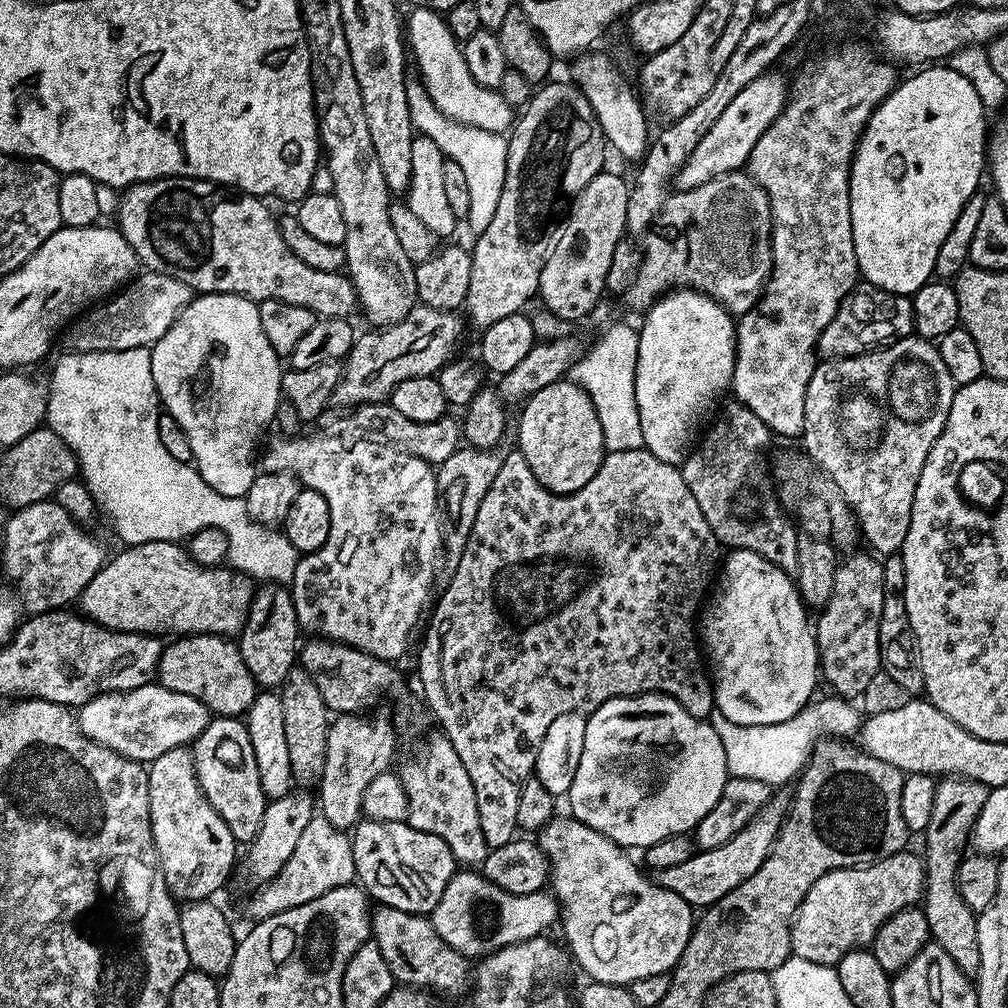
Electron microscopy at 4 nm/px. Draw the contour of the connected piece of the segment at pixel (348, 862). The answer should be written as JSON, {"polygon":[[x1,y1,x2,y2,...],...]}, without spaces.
{"polygon":[[313,815,312,821,302,830,294,854,272,880,261,883,248,900,248,912,253,921,265,920,274,914,282,914,294,906,302,906,338,886,346,886,356,880,354,850,349,833,343,828,330,826,322,815]]}

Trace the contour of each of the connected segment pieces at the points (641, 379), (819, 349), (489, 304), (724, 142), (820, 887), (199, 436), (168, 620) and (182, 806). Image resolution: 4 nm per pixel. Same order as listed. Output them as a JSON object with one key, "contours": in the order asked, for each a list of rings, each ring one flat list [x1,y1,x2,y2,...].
{"contours":[[[693,288,669,291,647,309,645,316,648,317,644,325,638,328,640,341,636,363,636,405,642,422,644,447,654,454,654,458,680,466,697,443,698,433,709,423,708,415,715,410,716,403,717,408,721,403,720,395,731,389,736,361,736,320,718,301]],[[867,282,857,283,851,294,838,306,838,314,834,314,834,318,830,318,830,326,826,326,826,330,822,330,822,334,816,343,816,355,821,361,841,356,859,356,861,352,875,350,881,346,892,344,895,340,913,335,913,322,914,310,909,297,887,292]],[[545,83,543,86,537,87,533,91,531,100,528,101,526,107,519,113,518,119,515,121,514,127,511,129,510,135,507,137,508,157,506,158,506,182,502,186,502,198,498,198,498,210,494,210,494,218,490,218,490,226,486,226,486,230,482,230,475,237,476,245,471,245,472,266,470,268,470,290,466,290,466,298,464,299,464,308,468,312,468,320,477,330,488,328,494,322,498,322,498,318,506,318,510,314,521,311,531,296,535,297,540,291,540,275,548,261,548,255,554,250,554,246,558,246,558,238,562,238,564,233,564,225,570,215,570,209,576,202,576,197,580,195,582,190,586,190,586,186,590,186,592,179,599,172,605,171,604,164,604,148,606,152,606,141,602,126,598,126,598,118,594,114,594,110,590,106,590,102,586,98,586,94,582,94,582,90,577,88,575,83,568,84,552,84]],[[769,70,758,78,754,78,754,82,750,82,750,86,746,86,746,90,742,90,742,94,737,94,734,102,730,102,730,106,726,106,726,110,722,110,722,118,718,118,718,122,714,122,714,126,710,126,710,130,706,130,706,134,702,134,702,138,694,146,688,160,676,173,674,184,677,189,683,190,702,186,702,182,710,182,710,178,718,178,727,172,741,171,747,165,758,138,762,138,762,134,766,134,768,127,776,121,778,114,788,102,790,95,789,81,787,79,784,81,783,74,776,71]],[[905,850,882,858,873,864,862,864,859,868,839,868,830,870,810,886,806,898,792,920,792,955,806,958,806,962,837,965,848,952,864,950,871,945,876,931,892,916,897,916,903,908,911,908,921,903,924,894,924,861,912,850]],[[225,292,193,295,192,301,180,311,170,330,158,338,150,351,156,395,167,415,173,416,178,426,182,426,186,438,190,438,196,471,202,474,211,488,218,490,218,494,244,498,258,473,260,439,268,424,270,428,275,421,276,407,282,402,282,360,262,331,259,303]],[[170,540,134,544,109,559,103,568,90,578,86,590,82,590,78,608,87,619,112,628,116,632,142,632,161,634,199,634,211,632,213,636,235,637,244,628,248,607,252,604,254,581,252,577,228,566,205,566,191,559,179,543]],[[187,747,166,750,158,758,147,765,148,793,150,794,150,826,152,841,156,847,156,856,160,859,160,873,164,875,164,887,180,902,206,900,215,897,215,892,228,880,232,867,237,867,238,842,234,834,230,834,230,826,226,826,223,818,210,806,210,802,202,794,200,783,194,770,192,753]]]}

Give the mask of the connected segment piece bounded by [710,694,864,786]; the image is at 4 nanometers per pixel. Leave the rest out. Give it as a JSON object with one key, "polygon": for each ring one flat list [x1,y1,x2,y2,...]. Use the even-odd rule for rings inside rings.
{"polygon":[[836,694,817,697,794,718,770,726,742,726,718,711,710,717,712,729,722,738,722,750,726,750,726,766,729,777,754,778,779,786,789,780,795,781,804,771,804,765,812,756,814,745,820,739,849,739,855,737,863,727,864,716,861,709,849,699]]}

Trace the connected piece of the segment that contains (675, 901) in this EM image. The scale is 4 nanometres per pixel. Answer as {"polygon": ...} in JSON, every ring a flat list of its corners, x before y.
{"polygon":[[554,818,545,828,540,829,538,833,538,843,540,849,548,857,550,865,550,892,555,896,559,911,562,913,562,924,564,920,564,936,568,939,568,948,572,951,574,959,580,963,582,971,588,975,589,981,597,984,619,984,621,986,630,986,638,978,650,978,650,974,662,974,663,972,671,973,676,967,676,963,682,958,682,954,686,950,686,946,692,937,692,929,694,927,693,905,685,902,682,898,678,898,678,894,674,894,674,890,666,890,661,884,656,883,651,875,643,876,640,873,641,865,631,860,629,853,620,845,616,844,610,838,606,838,598,830,594,830,590,826,586,826,575,818,567,818,568,820,560,820]]}

